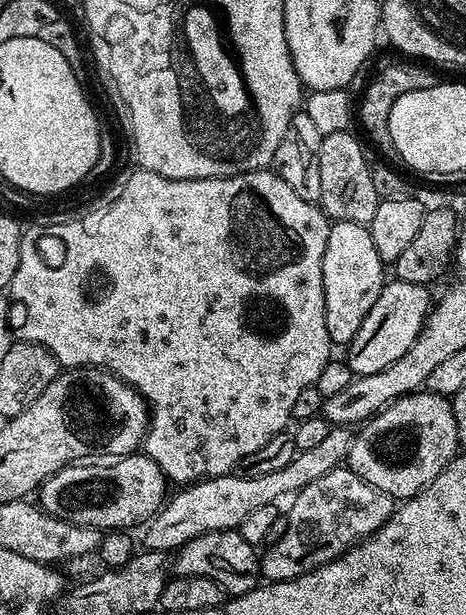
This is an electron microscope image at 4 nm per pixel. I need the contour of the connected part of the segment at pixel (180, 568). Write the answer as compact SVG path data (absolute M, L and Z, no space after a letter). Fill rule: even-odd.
M236 528L231 530L211 530L207 534L199 534L199 538L191 538L182 548L171 556L171 572L173 576L203 576L211 578L230 597L242 596L256 588L262 579L261 557L258 549L247 538L241 536Z

